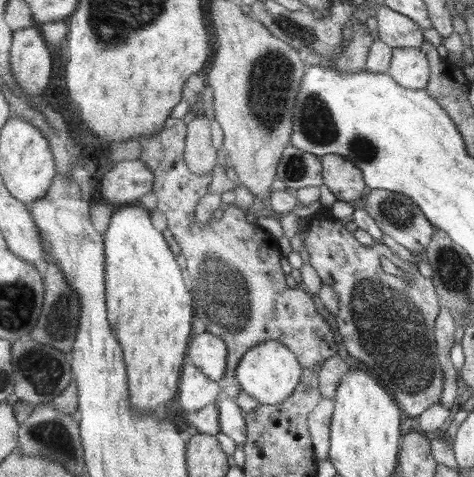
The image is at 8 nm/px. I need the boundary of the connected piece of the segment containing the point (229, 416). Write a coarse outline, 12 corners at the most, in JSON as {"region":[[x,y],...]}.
{"region":[[220,395],[215,401],[219,431],[244,445],[247,425],[236,400]]}

